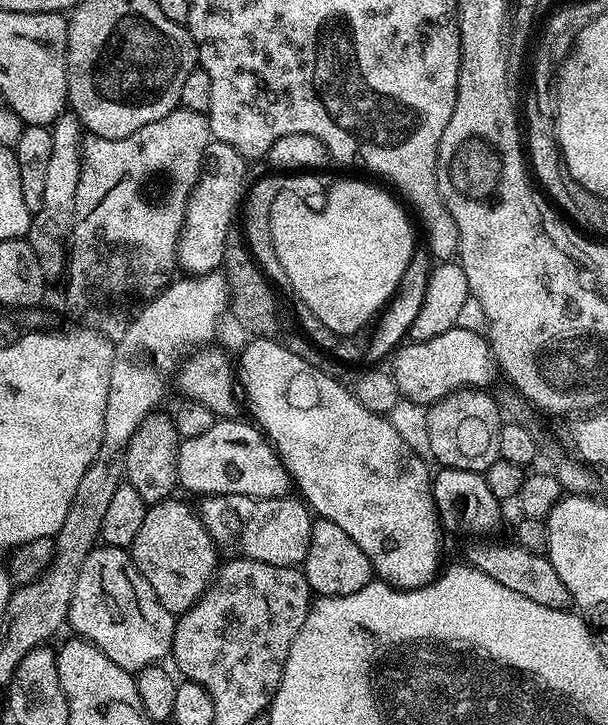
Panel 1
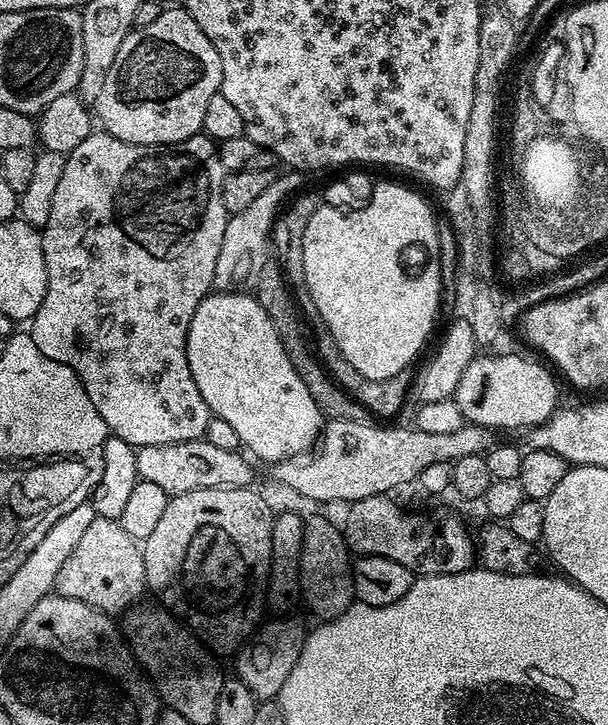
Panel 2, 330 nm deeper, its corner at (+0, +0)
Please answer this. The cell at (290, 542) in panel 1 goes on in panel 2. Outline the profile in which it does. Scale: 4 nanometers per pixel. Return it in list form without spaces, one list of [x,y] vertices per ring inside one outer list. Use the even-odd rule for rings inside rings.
[[[316,516],[304,525],[304,549],[298,558],[298,588],[304,591],[304,600],[321,621],[341,616],[354,603],[352,590],[352,566],[350,549],[344,543],[344,534],[328,520]]]

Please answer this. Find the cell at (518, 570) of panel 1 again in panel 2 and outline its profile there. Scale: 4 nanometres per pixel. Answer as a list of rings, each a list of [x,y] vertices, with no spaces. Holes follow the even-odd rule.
[[[387,495],[371,496],[361,500],[353,500],[347,505],[348,513],[344,516],[342,531],[344,543],[357,557],[381,556],[390,558],[413,574],[437,576],[438,574],[458,574],[473,567],[478,560],[478,544],[471,532],[456,516],[440,516],[435,520],[432,516],[423,516],[420,512],[403,512]]]

